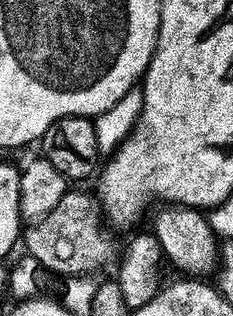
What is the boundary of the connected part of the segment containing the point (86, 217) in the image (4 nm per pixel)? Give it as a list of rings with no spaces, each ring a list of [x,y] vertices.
[[[72,189],[62,201],[58,201],[58,209],[54,209],[50,217],[38,220],[23,232],[22,243],[28,246],[27,254],[37,258],[53,276],[95,276],[118,259],[116,243],[104,227],[106,223],[99,202],[84,191]]]

